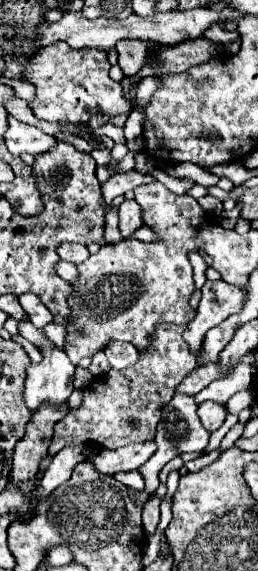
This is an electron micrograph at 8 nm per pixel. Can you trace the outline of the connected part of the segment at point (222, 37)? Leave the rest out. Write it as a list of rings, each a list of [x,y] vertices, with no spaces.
[[[223,24],[211,26],[203,36],[213,40],[215,44],[231,44],[231,42],[239,40],[239,32],[227,32],[227,30],[223,30]]]

